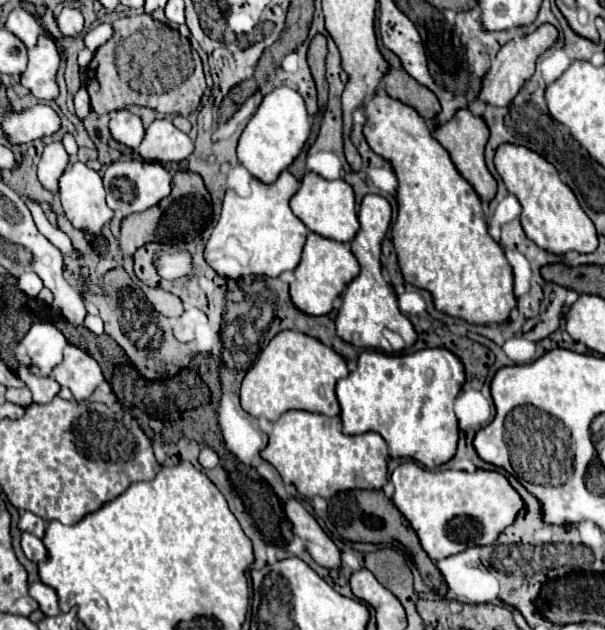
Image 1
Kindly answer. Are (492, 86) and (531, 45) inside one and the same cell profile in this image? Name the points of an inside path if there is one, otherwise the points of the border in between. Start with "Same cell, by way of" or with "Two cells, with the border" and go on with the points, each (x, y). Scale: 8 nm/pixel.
Same cell, by way of (511, 67)

